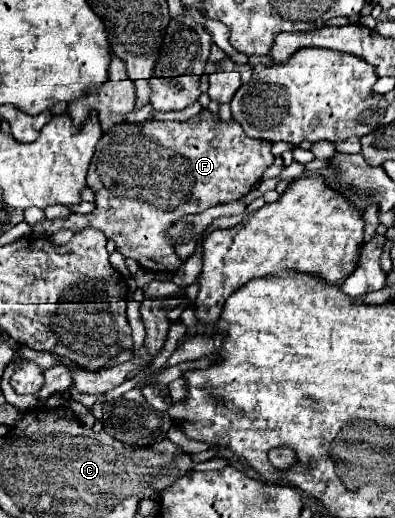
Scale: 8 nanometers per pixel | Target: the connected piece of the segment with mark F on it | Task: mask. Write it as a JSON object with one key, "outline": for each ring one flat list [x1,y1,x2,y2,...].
{"outline":[[202,111,188,121,144,121,144,123,118,123,110,131,102,133,96,143,94,157,86,175,88,187,94,191,96,209,88,215,68,215,64,219,44,219,32,227,36,235,52,235,58,229,80,231,86,225,100,229,108,239,116,243,116,251,124,257,138,261,142,269,176,273,182,261,174,253,170,239,166,239,166,229,188,213,202,213,210,207,242,199,262,177,264,169,272,165,274,155,270,153,270,143,260,139,250,139,244,135,242,127,232,121,222,121,212,117,210,111]]}

